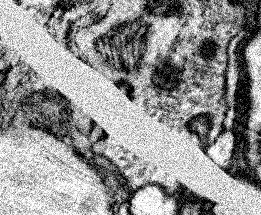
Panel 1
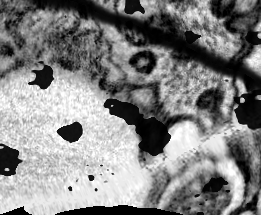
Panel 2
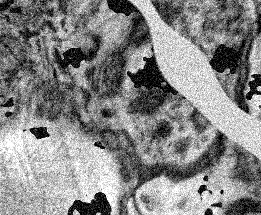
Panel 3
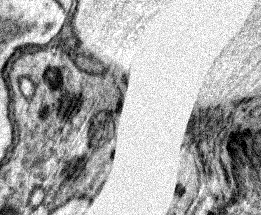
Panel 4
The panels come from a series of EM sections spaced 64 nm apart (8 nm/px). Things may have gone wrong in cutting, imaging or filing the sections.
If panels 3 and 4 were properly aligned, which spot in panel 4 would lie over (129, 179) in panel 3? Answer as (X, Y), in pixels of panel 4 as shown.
(70, 30)

